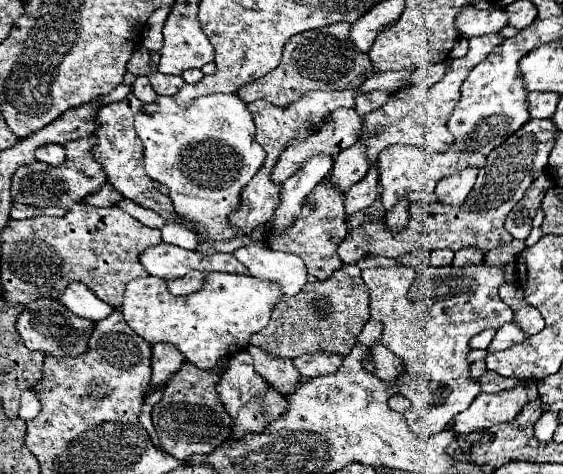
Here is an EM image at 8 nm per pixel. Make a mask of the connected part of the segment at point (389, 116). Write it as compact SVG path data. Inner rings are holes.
M485 34L479 38L469 38L469 52L463 58L451 60L447 66L445 76L429 88L425 102L411 102L407 98L391 98L385 106L369 112L363 116L363 134L361 138L367 142L367 158L371 164L377 162L377 156L383 148L403 142L403 144L415 144L429 152L445 152L453 144L453 134L447 130L447 120L457 106L457 100L461 98L461 84L465 82L467 74L473 70L477 62L481 62L495 46L499 46L505 38L499 34Z

